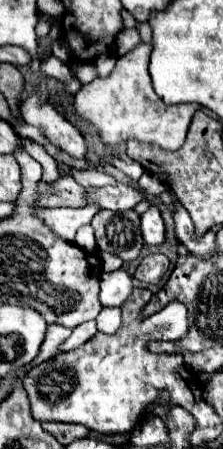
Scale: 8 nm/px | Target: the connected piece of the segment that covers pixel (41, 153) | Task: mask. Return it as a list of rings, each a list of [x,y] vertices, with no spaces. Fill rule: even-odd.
[[[20,139],[20,141],[22,141],[22,147],[42,165],[42,169],[44,169],[42,181],[56,181],[56,177],[58,177],[58,163],[42,149],[42,145],[36,145],[30,139]]]

